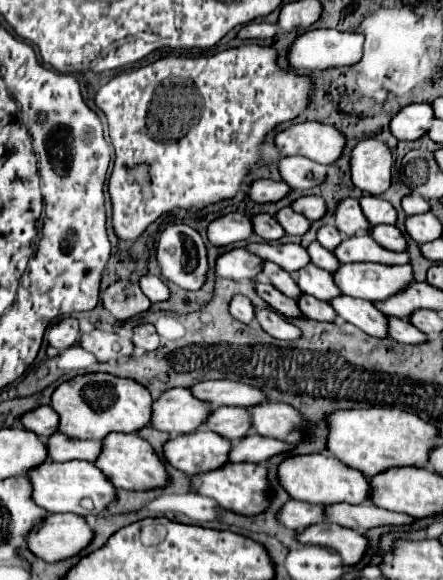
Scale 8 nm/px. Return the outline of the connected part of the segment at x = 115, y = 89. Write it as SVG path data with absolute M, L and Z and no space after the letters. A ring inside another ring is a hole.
M243 44L239 48L229 48L229 50L223 50L223 52L217 52L217 54L194 56L174 56L172 54L167 55L143 68L137 68L133 72L125 72L125 74L119 74L115 78L111 78L95 96L95 104L105 112L107 116L107 122L109 122L109 136L111 136L111 144L115 148L115 166L113 166L113 172L109 176L109 182L107 182L107 188L109 188L109 194L111 194L111 202L113 202L113 228L115 228L115 234L123 240L135 240L139 238L139 234L153 222L157 220L163 212L169 212L173 208L203 208L211 202L219 202L223 198L233 198L241 186L243 186L243 178L245 174L257 166L259 162L259 144L263 142L265 134L271 132L275 128L275 124L279 122L287 122L295 116L299 116L305 108L307 108L307 102L309 102L309 96L311 96L311 84L305 76L299 76L295 72L289 72L289 70L281 70L277 68L275 64L275 58L277 58L277 52L271 48L271 46L259 46L259 44ZM147 162L149 164L149 178L137 178L135 172L131 172L129 168L137 166L137 164L143 164Z

